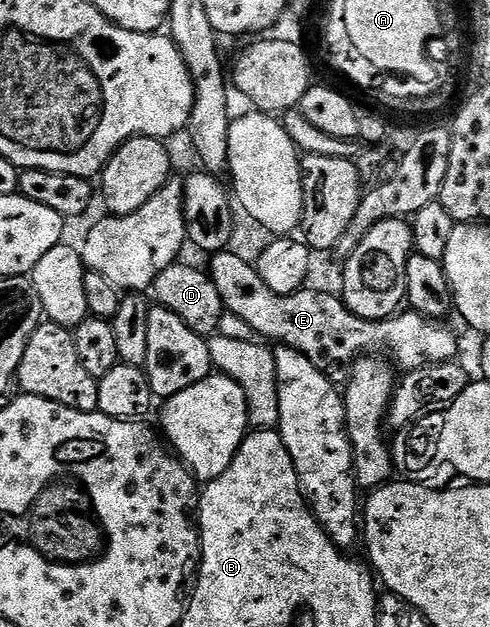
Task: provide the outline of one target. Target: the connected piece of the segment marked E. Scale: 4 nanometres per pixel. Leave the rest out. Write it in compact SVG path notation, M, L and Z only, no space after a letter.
M233 249L218 251L210 259L213 260L207 264L207 270L215 281L215 289L219 289L219 297L228 314L243 317L243 321L251 325L254 336L262 340L274 339L274 344L299 349L299 353L309 358L311 365L330 377L336 376L336 371L344 372L366 353L384 353L398 368L401 366L402 372L458 358L457 339L451 328L444 327L446 324L442 320L429 319L412 309L402 310L388 319L360 319L350 313L336 294L302 289L290 295L280 295L267 289L256 266L236 255Z

